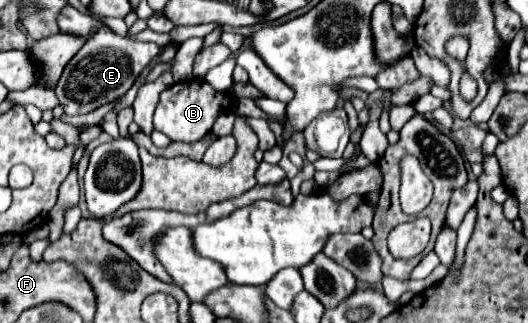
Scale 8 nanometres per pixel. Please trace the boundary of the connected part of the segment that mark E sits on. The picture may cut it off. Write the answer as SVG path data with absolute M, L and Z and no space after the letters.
M103 26L103 32L99 32L99 36L91 36L91 40L87 40L85 46L69 60L57 82L55 94L63 106L63 112L69 116L87 114L123 96L133 86L141 70L149 66L149 50L159 50L157 46L153 48L151 44L153 42L137 42L119 36L111 28Z

